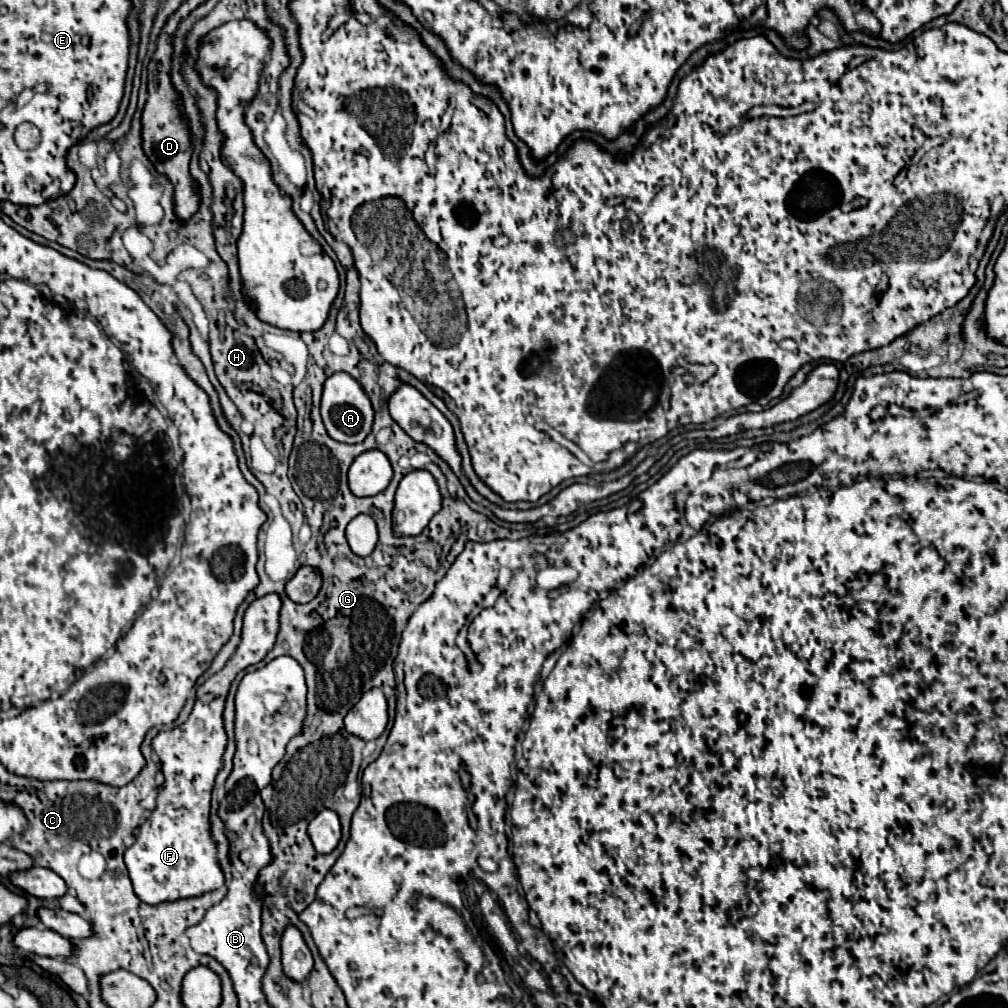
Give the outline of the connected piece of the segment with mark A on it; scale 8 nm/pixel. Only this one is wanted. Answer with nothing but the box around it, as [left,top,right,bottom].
[320,373,374,443]

